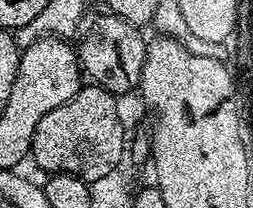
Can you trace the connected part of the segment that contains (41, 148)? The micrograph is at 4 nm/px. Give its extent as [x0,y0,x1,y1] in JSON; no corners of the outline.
[31,83,126,183]

